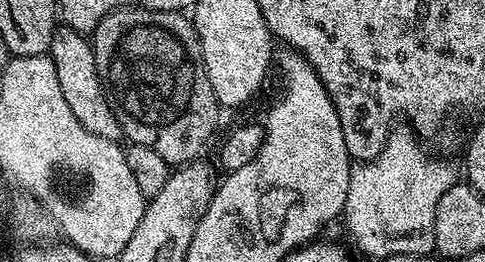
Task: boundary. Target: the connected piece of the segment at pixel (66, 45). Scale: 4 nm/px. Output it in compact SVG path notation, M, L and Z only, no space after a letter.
M66 28L56 29L49 56L57 68L57 80L61 84L61 92L69 103L73 116L81 123L85 132L93 132L93 136L101 136L101 140L119 142L123 138L123 129L103 91L103 85L95 63L95 47L89 41L88 35L78 34L76 30Z

